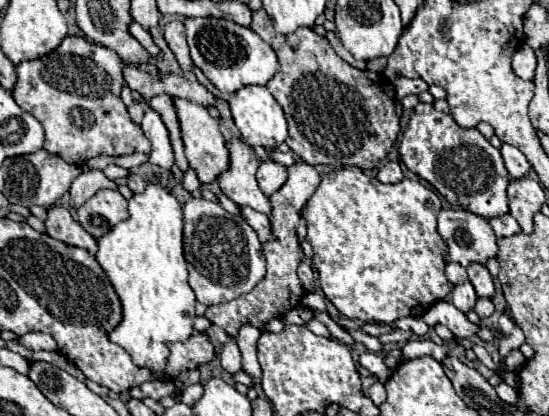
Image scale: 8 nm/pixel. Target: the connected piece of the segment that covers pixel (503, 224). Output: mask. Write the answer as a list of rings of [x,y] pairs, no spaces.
[[[512,215],[494,217],[494,219],[488,219],[488,223],[492,225],[496,237],[512,237],[512,235],[520,233],[520,227],[518,227],[518,223],[516,223],[516,219]]]

